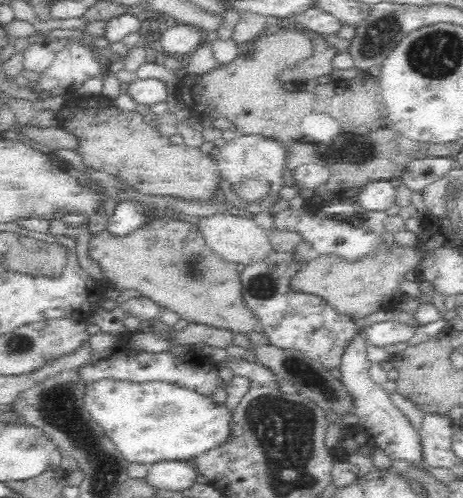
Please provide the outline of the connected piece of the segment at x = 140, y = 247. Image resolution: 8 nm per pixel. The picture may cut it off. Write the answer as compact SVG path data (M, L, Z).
M150 217L134 234L124 237L112 236L107 230L94 236L90 242L90 256L104 271L103 283L117 286L118 290L136 289L152 302L169 308L192 323L202 323L214 328L252 334L263 330L258 313L246 303L242 294L241 267L224 259L205 245L199 230L192 221L164 217Z

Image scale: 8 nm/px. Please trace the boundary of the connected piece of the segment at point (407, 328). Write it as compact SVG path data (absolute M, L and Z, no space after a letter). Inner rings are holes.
M397 321L371 323L361 334L371 344L388 348L391 345L406 343L414 336L415 327Z

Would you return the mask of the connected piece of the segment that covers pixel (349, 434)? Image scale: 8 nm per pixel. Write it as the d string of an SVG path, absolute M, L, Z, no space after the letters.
M342 426L338 442L332 448L332 455L340 462L348 461L350 456L364 456L374 458L377 448L371 436L358 428L358 426Z

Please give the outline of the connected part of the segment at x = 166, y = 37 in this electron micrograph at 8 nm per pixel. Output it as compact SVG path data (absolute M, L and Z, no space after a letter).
M178 22L157 36L165 50L166 58L174 55L194 54L201 48L200 42L205 32L186 23Z

